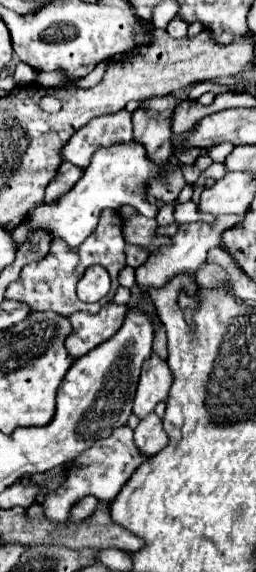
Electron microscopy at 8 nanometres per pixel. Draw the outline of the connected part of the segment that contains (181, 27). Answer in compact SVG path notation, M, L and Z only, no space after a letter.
M176 16L176 18L170 20L170 24L168 24L168 34L170 34L172 38L184 38L184 36L188 34L188 24L186 24L180 16Z

